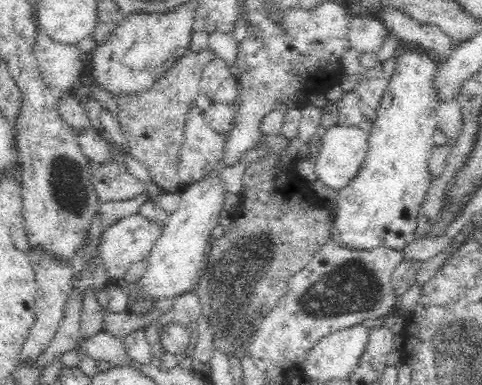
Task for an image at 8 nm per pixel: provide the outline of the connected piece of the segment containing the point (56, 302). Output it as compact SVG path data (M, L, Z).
M31 252L33 271L35 272L35 282L37 294L35 297L34 320L24 344L22 345L18 362L24 365L36 364L40 354L46 350L48 342L54 338L59 327L59 322L64 314L64 304L68 300L71 292L72 279L74 276L71 264L54 264L49 260L49 256L37 255Z

